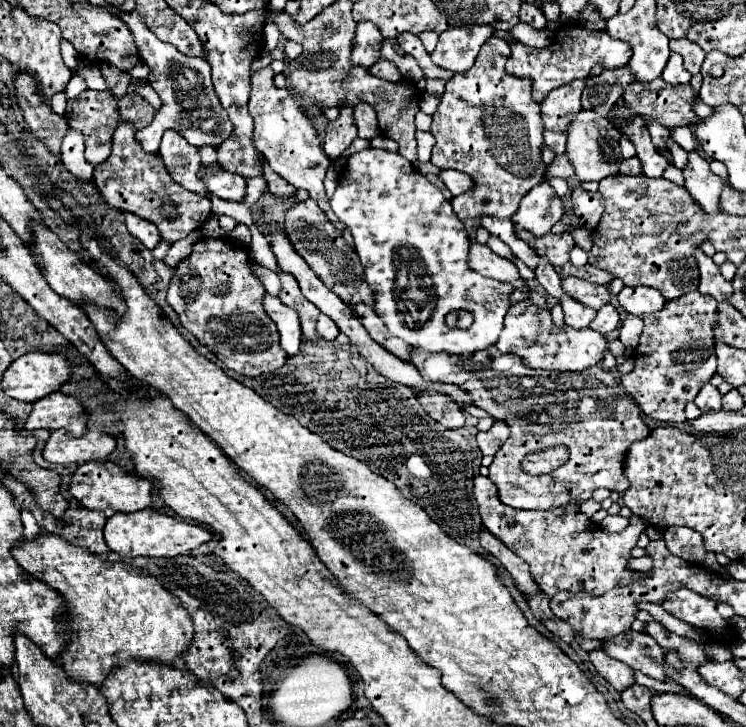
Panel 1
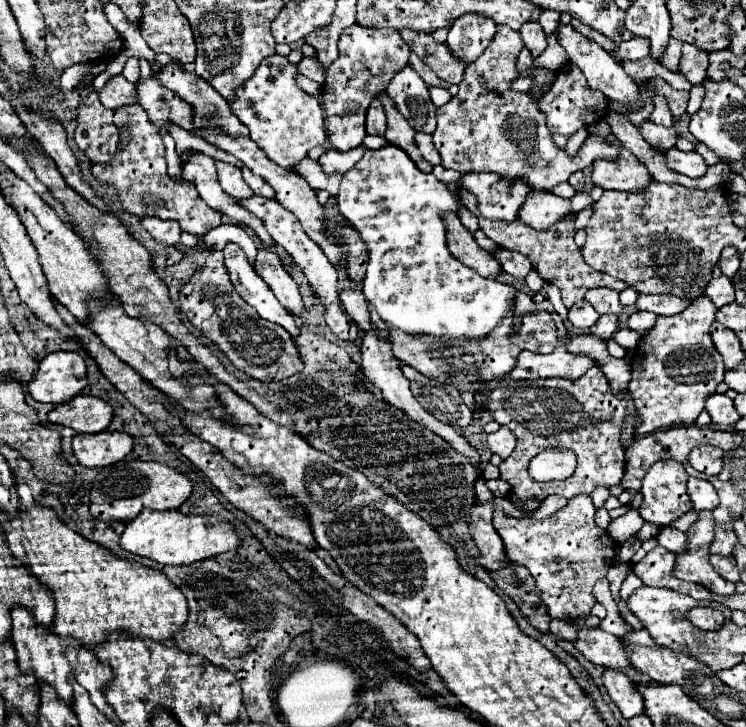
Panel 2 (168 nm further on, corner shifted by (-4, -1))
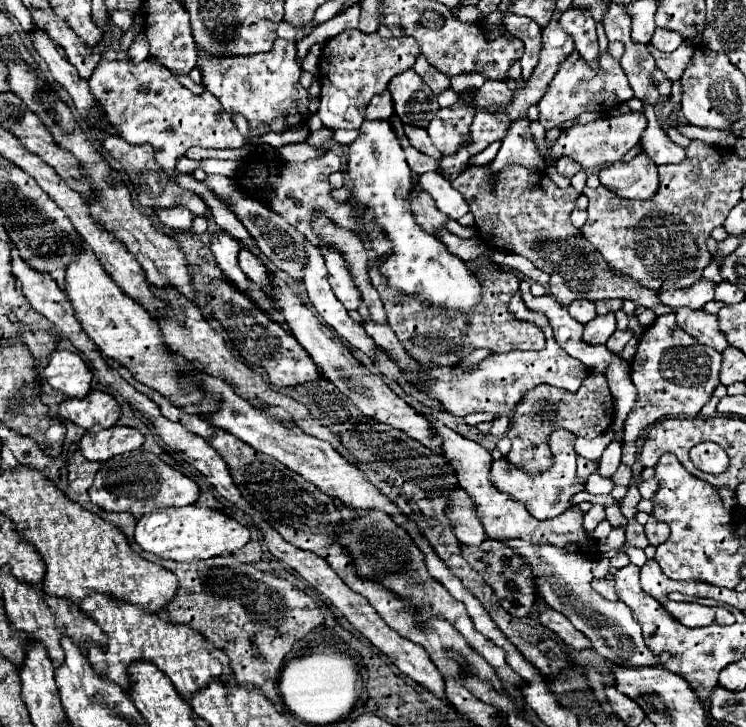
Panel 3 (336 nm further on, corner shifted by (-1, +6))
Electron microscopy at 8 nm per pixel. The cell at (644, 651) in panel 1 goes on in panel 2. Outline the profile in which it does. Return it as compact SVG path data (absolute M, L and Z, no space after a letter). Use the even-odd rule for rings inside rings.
M583 619L577 621L579 633L575 639L575 647L577 651L583 653L583 657L595 665L603 665L603 667L611 667L611 669L629 669L629 659L625 655L625 645L621 643L619 637L605 633L603 629L595 627L589 629L589 625L585 625Z

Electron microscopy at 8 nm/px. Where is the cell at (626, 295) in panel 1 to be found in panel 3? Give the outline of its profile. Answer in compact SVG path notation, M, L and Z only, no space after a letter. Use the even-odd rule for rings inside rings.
M700 278L690 288L674 290L674 292L660 292L658 298L660 298L662 304L666 304L670 308L688 306L688 308L700 310L706 302L710 302L714 298L714 282L706 280L706 278Z

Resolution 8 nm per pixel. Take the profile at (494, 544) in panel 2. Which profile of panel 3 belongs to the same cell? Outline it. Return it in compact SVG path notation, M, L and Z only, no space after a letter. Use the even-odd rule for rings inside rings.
M462 488L450 494L448 518L452 520L452 526L454 526L454 532L460 544L478 546L482 544L482 540L486 540L486 532L482 528L482 522L478 520L476 504L472 496L468 496Z

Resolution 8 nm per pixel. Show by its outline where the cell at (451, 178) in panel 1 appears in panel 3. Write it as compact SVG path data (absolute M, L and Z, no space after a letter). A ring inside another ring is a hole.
M522 116L518 118L512 128L508 130L508 134L502 140L502 146L498 150L498 156L488 164L490 170L490 184L496 182L498 172L502 172L502 168L510 166L510 164L518 164L528 168L530 172L538 172L544 170L546 164L542 164L542 158L536 152L536 146L532 142L530 136L530 128L528 128L528 118Z

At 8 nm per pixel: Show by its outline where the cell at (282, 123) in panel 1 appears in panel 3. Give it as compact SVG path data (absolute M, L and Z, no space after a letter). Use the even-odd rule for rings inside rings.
M278 38L270 52L234 58L204 58L200 72L206 90L220 100L228 114L242 114L252 130L268 124L272 132L284 132L304 124L310 118L310 100L306 90L300 86L302 68L296 56L296 42Z

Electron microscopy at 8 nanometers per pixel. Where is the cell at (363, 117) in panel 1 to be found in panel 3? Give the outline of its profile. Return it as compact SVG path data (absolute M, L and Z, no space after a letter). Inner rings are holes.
M384 90L382 94L376 94L366 108L366 120L388 120L392 114L394 114L392 96L388 90Z

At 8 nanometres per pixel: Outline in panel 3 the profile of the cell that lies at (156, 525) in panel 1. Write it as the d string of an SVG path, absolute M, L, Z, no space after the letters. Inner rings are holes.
M192 504L192 506L170 506L164 510L156 510L152 514L144 514L136 522L134 540L142 550L152 552L160 558L170 558L178 562L198 562L240 550L250 540L250 530L218 510L200 508Z

